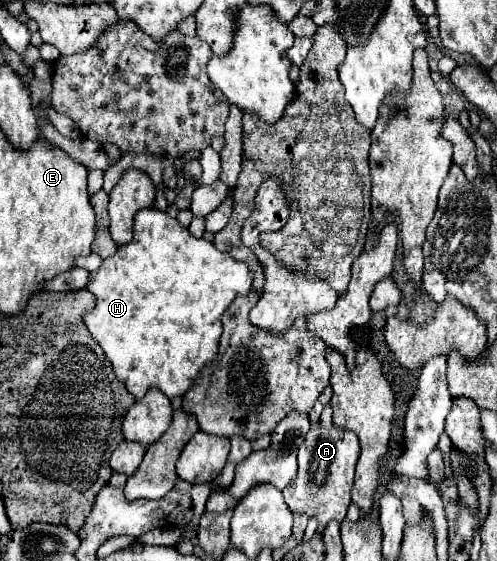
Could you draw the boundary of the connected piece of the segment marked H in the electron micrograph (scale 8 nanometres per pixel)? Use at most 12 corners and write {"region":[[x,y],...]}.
{"region":[[156,208],[84,316],[140,400],[182,396],[254,274]]}

